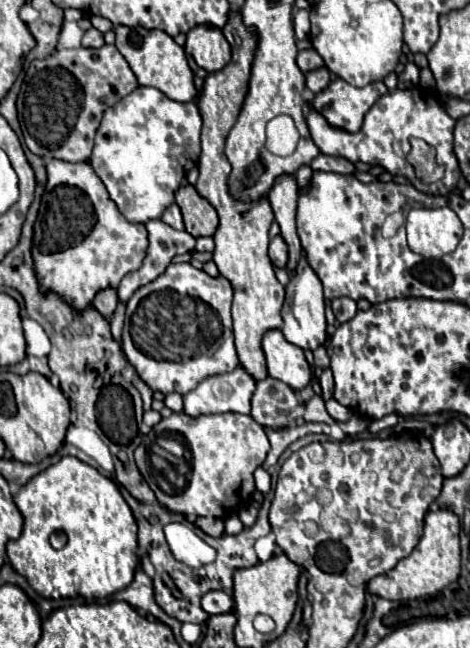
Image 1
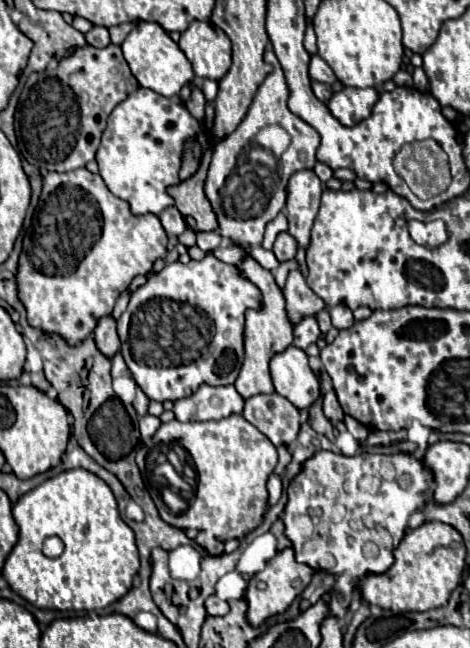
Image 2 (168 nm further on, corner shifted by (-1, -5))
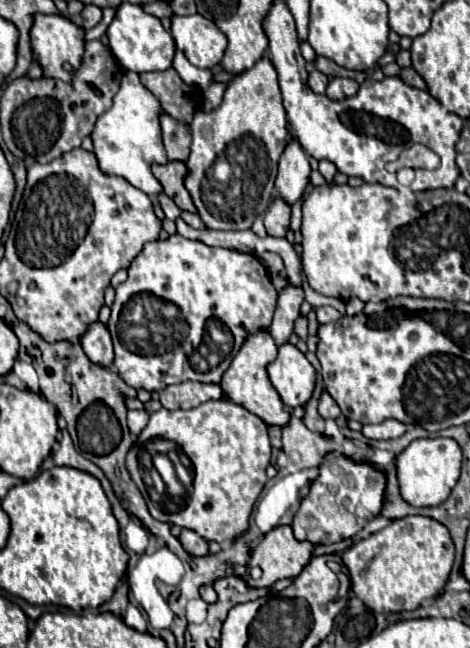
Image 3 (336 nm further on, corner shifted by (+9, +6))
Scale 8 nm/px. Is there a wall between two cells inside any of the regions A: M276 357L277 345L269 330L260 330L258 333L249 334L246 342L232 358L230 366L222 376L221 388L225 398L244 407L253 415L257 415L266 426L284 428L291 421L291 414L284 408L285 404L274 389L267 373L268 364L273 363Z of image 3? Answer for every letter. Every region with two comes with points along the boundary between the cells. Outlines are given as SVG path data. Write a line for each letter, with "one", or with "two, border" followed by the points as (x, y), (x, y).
A: one

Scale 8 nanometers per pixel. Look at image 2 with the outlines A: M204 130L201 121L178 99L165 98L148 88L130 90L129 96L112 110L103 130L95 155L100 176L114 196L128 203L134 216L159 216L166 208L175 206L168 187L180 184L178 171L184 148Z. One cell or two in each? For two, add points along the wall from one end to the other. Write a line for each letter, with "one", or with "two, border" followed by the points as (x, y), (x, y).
A: one

